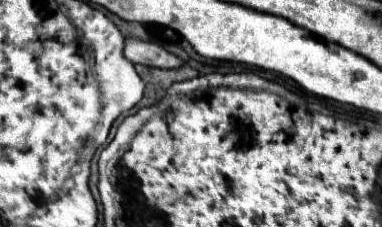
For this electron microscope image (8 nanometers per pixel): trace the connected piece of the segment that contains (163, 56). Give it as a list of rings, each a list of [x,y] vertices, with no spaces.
[[[133,37],[125,39],[123,55],[135,65],[141,63],[141,65],[159,67],[159,69],[175,69],[175,67],[183,65],[183,61],[179,57],[165,51],[161,45],[145,43],[145,41],[139,41],[139,39],[133,39]]]

